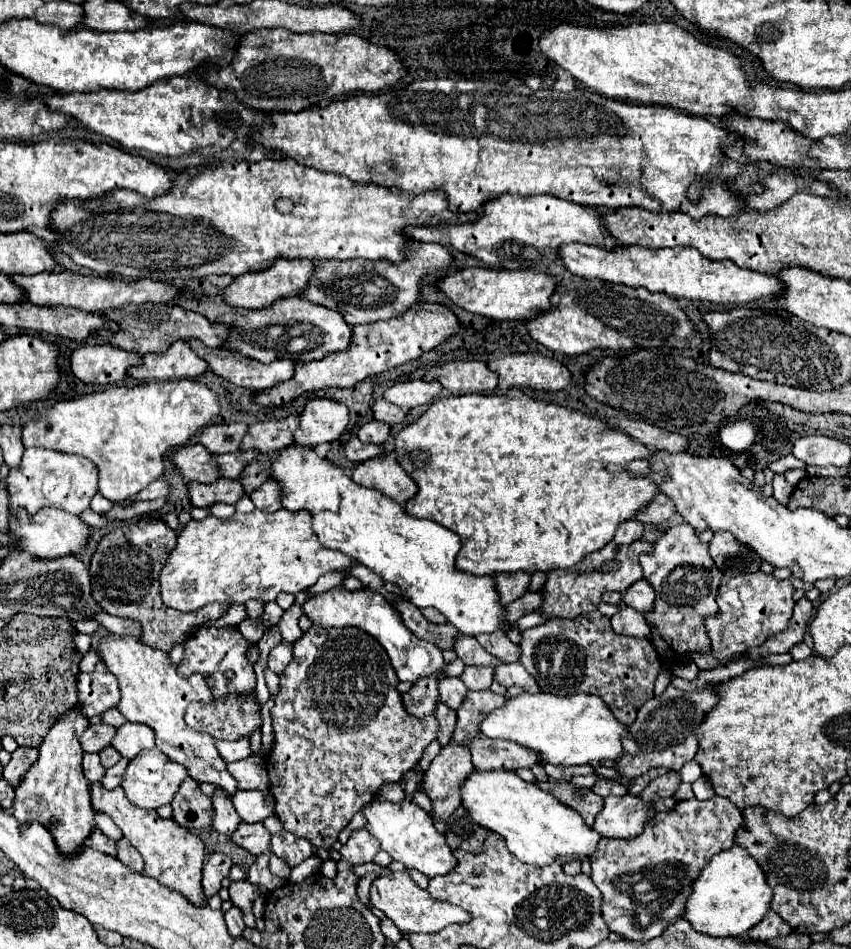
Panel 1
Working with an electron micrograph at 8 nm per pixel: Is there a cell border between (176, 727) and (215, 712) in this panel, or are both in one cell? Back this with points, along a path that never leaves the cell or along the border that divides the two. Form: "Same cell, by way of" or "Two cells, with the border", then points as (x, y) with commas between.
Two cells, with the border (215, 700), (213, 700), (213, 703), (192, 703), (187, 708), (185, 720), (192, 729), (213, 735), (217, 740)

